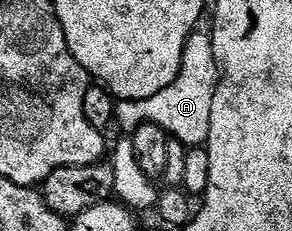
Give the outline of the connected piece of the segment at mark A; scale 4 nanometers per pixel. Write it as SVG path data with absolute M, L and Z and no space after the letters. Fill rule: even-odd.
M194 31L183 47L183 59L179 73L159 95L151 95L151 99L142 101L121 101L117 106L116 124L122 125L126 131L132 131L138 125L155 123L163 127L170 138L180 141L186 147L204 146L209 140L211 131L211 115L213 106L219 101L219 70L215 59L213 38L208 32Z

